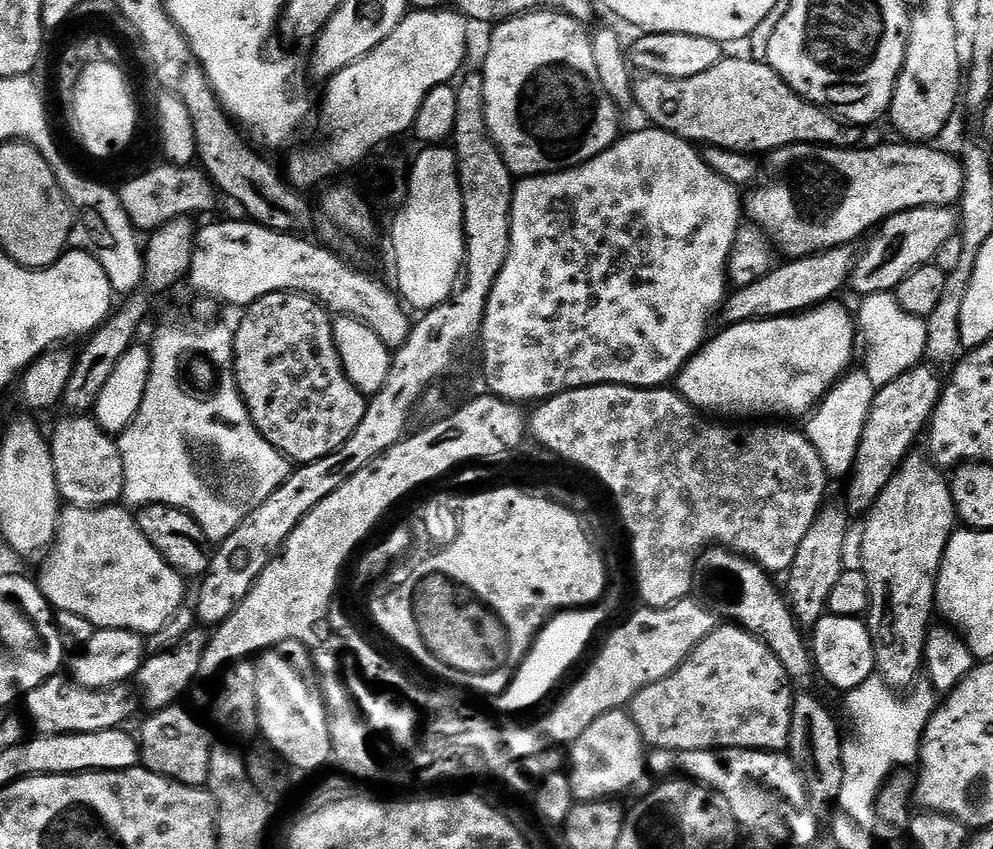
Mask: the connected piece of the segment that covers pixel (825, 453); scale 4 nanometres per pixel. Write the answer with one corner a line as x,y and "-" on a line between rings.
849,371
832,385
827,396
807,417
808,441
814,446
814,450
818,450
829,477
836,478
844,475
847,477
855,469
858,446
862,442
862,430
866,426
866,418
870,414
877,391
874,382
870,382
867,372

